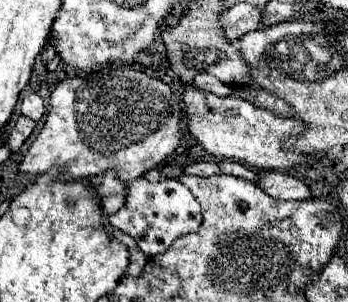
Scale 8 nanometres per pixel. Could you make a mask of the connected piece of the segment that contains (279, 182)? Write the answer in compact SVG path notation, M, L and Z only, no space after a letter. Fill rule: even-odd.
M259 172L259 182L257 186L269 194L271 198L277 200L303 200L303 198L311 198L309 188L289 176L289 174L281 174L281 172Z

